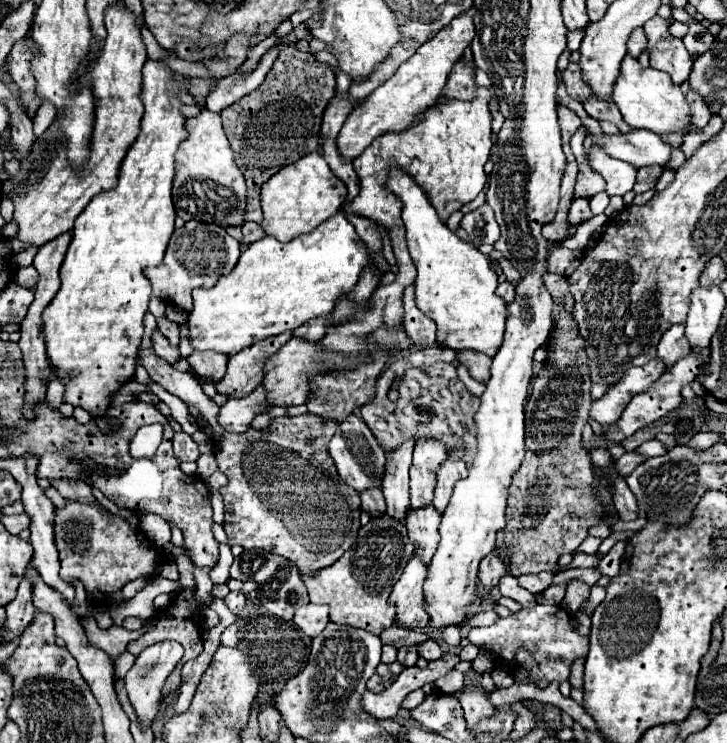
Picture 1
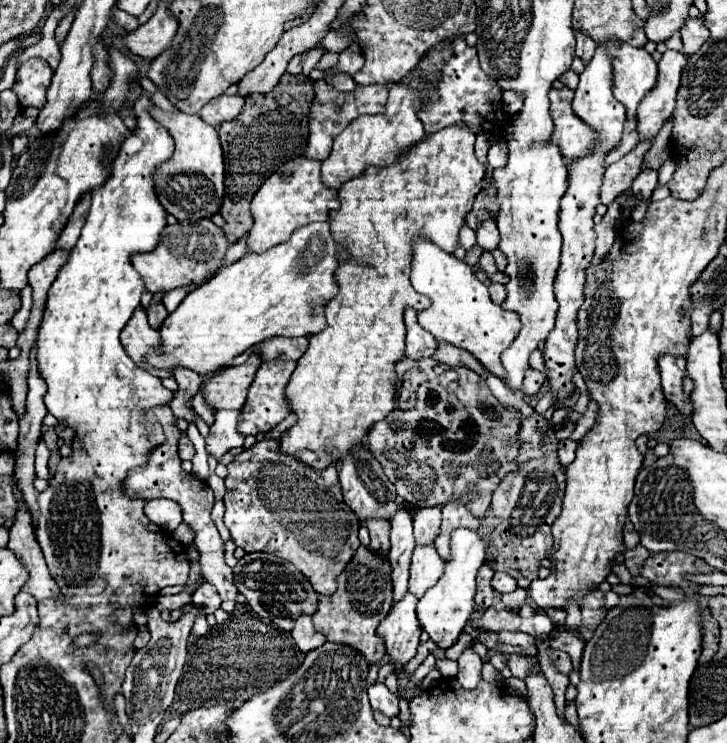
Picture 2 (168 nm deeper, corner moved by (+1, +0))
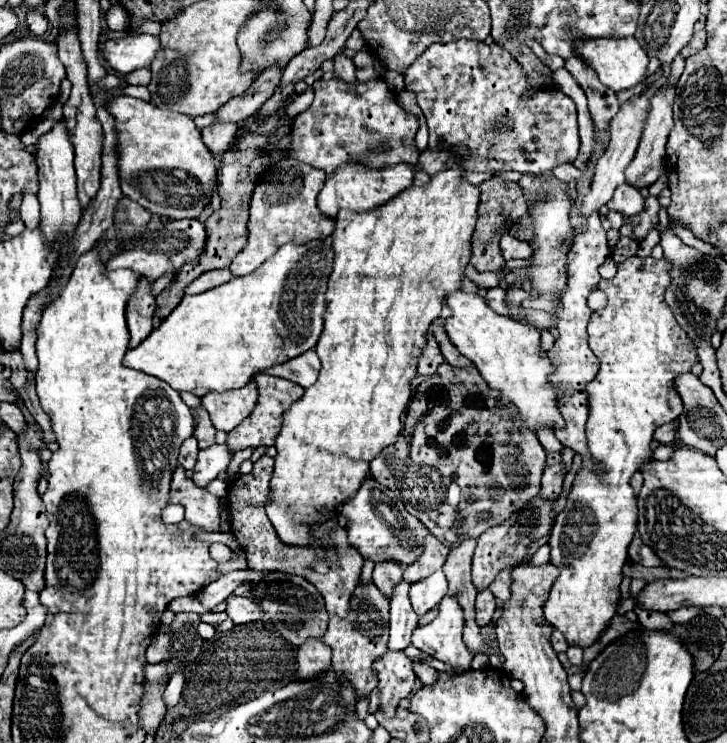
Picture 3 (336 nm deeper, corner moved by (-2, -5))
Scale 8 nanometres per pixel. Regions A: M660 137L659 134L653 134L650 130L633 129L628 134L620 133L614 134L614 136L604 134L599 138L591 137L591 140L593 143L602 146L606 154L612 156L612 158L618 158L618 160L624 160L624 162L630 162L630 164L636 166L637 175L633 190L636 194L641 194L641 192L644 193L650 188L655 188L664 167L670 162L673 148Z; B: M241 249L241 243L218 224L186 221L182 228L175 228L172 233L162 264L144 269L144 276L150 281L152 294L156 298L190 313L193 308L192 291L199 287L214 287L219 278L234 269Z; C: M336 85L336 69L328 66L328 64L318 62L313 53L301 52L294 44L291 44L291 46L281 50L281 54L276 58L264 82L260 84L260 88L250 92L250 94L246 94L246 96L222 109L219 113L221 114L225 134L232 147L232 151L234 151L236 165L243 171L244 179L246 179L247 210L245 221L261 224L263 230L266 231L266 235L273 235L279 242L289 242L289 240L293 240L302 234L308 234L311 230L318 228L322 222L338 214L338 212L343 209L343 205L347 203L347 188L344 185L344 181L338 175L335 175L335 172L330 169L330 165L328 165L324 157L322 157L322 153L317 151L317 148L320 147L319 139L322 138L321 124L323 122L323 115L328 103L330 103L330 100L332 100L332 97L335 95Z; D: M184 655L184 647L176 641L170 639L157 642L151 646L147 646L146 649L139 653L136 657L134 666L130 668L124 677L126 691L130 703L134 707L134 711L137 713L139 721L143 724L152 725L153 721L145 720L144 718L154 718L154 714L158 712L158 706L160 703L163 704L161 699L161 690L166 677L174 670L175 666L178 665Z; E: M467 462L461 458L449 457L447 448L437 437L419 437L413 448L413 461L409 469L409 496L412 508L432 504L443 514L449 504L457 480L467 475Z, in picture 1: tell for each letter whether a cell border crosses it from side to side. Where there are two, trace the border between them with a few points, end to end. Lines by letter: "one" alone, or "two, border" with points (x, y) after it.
A: two, border (637, 169), (643, 165), (656, 165), (662, 169)
B: one
C: two, border (316, 151), (286, 164), (261, 186), (261, 223)
D: one
E: two, border (448, 457), (442, 461), (435, 474), (431, 502)

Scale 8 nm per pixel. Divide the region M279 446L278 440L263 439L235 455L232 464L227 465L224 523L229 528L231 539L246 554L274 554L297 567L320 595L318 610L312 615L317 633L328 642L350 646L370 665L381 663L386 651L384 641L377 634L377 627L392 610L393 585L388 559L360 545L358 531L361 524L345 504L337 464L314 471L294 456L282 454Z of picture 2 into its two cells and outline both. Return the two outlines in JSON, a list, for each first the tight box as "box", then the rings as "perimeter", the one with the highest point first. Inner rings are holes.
[{"box":[224,439,360,596],"perimeter":[[[263,439],[258,441],[253,447],[248,450],[244,450],[240,454],[235,455],[235,460],[232,464],[227,465],[228,474],[225,477],[225,486],[227,493],[224,496],[224,523],[227,528],[229,528],[231,539],[236,544],[238,548],[241,548],[246,552],[246,554],[251,554],[252,552],[266,552],[267,554],[273,555],[275,557],[280,557],[289,561],[293,566],[297,567],[302,574],[307,577],[311,586],[313,586],[315,592],[319,595],[331,596],[336,592],[338,588],[337,579],[339,575],[345,571],[347,564],[350,564],[353,559],[353,555],[356,554],[357,549],[360,547],[360,540],[358,538],[358,531],[360,527],[359,519],[354,515],[354,512],[349,509],[349,506],[345,504],[341,485],[338,478],[337,464],[331,464],[331,466],[325,468],[325,470],[314,471],[309,466],[301,463],[294,456],[289,456],[282,454],[279,450],[279,441],[272,439]]]},{"box":[312,545,393,665],"perimeter":[[[360,545],[350,564],[339,575],[337,583],[338,588],[333,595],[319,596],[318,610],[312,615],[317,633],[328,642],[350,646],[370,665],[381,663],[386,651],[384,641],[377,634],[377,627],[392,610],[393,585],[388,559]]]}]

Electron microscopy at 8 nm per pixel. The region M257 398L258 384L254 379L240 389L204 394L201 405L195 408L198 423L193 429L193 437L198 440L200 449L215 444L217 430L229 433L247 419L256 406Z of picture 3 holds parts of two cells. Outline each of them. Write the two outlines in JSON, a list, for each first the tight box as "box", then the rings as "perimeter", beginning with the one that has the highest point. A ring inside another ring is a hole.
[{"box":[201,379,258,433],"perimeter":[[[253,379],[240,389],[206,393],[201,405],[209,413],[213,428],[229,433],[249,417],[257,398],[258,384]]]},{"box":[193,405,216,449],"perimeter":[[[202,405],[195,408],[196,415],[198,415],[198,423],[194,426],[193,437],[198,440],[200,449],[207,449],[210,445],[215,444],[216,428],[213,428],[212,422],[208,412],[205,412]]]}]

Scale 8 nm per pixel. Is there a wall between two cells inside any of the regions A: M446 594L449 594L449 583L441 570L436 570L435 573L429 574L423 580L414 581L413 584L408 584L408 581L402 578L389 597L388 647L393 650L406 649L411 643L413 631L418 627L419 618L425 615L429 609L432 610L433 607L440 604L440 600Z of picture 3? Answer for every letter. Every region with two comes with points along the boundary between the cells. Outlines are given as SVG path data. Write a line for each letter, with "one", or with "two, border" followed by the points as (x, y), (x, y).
A: two, border (411, 584), (408, 590), (409, 603), (418, 618)

